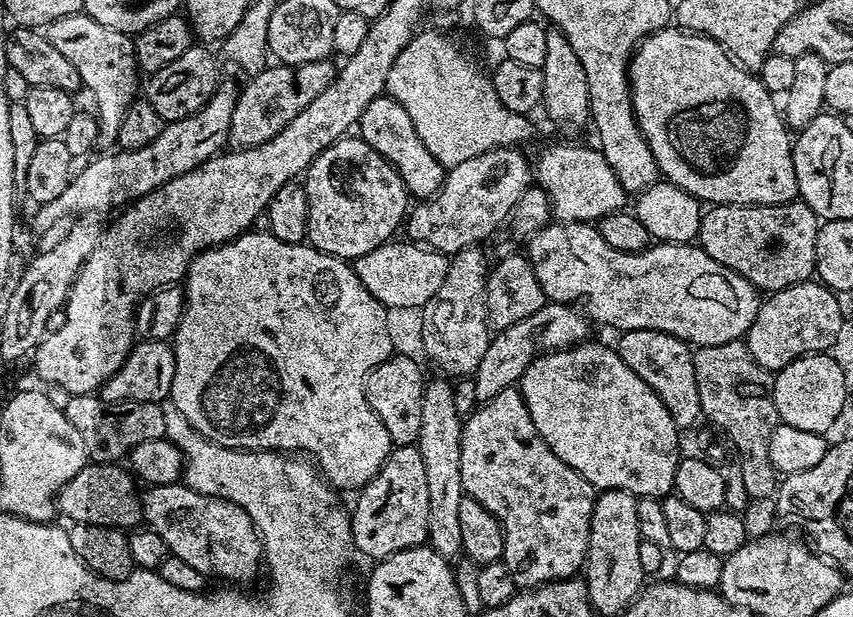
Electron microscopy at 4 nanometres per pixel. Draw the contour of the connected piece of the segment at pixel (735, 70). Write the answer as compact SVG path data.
M676 26L661 28L658 32L641 40L630 65L630 83L632 85L632 109L636 111L636 121L640 124L642 134L647 138L650 150L660 167L663 179L680 188L708 206L717 204L791 204L797 199L796 175L792 161L793 137L786 127L786 121L778 107L777 101L762 86L755 71L740 67L716 40L701 36L695 32L681 30Z

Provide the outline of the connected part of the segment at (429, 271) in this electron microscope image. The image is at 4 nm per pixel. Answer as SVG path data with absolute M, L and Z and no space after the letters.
M406 240L382 242L364 256L355 257L352 265L359 280L383 306L392 310L421 309L424 304L429 305L442 288L449 271L449 261L449 257L437 249Z

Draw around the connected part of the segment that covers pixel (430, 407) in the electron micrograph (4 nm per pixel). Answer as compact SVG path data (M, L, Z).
M429 379L422 398L422 430L418 447L422 462L426 462L426 486L430 489L430 518L428 519L427 543L436 552L449 558L460 556L462 522L458 522L458 506L466 495L462 478L462 446L466 442L466 428L454 406L453 381Z

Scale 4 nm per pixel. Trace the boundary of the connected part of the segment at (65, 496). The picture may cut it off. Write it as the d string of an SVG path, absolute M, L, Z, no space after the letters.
M110 462L87 463L59 492L59 513L75 524L110 525L121 530L139 525L143 507L139 491L136 492L136 480L127 469L124 471L120 467Z

